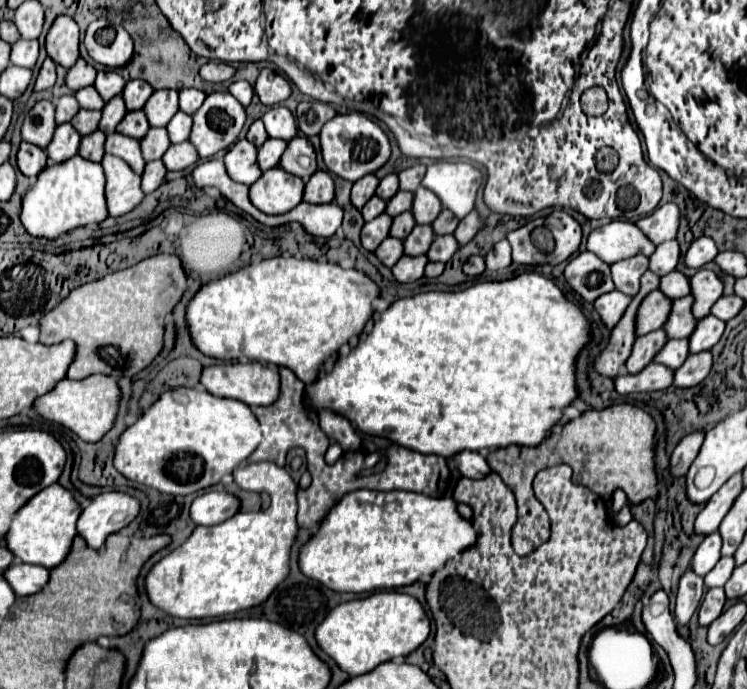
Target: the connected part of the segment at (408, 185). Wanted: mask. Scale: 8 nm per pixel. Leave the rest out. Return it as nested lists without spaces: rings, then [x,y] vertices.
[[[414,165],[410,169],[404,169],[398,173],[400,177],[400,189],[404,191],[416,191],[420,187],[420,181],[426,173],[426,165]]]

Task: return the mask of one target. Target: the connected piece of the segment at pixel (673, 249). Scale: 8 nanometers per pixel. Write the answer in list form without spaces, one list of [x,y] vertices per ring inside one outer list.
[[[676,239],[664,241],[658,245],[654,255],[650,257],[650,269],[658,275],[668,275],[680,263],[680,243]]]

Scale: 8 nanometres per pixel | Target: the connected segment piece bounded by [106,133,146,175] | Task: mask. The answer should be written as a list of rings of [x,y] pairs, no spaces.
[[[112,133],[106,139],[106,153],[124,159],[138,175],[144,173],[146,161],[144,161],[142,151],[140,151],[140,141],[132,139],[132,137],[126,137],[122,133]]]

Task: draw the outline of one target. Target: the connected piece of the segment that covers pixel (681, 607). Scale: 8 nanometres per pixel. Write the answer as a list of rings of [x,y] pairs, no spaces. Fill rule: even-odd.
[[[688,567],[688,571],[682,575],[680,579],[680,587],[678,587],[678,597],[676,597],[676,621],[678,623],[688,623],[692,613],[698,609],[702,595],[704,595],[704,577],[696,575],[692,571],[692,567]]]

